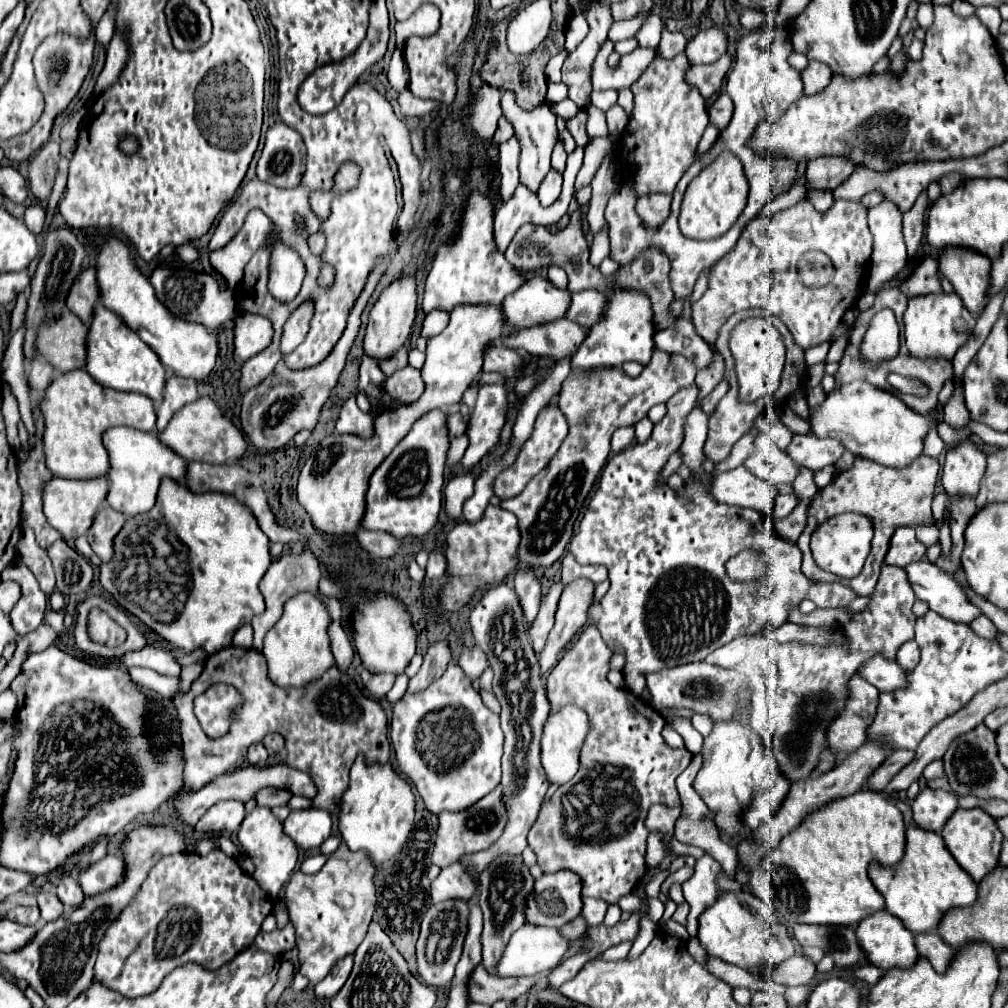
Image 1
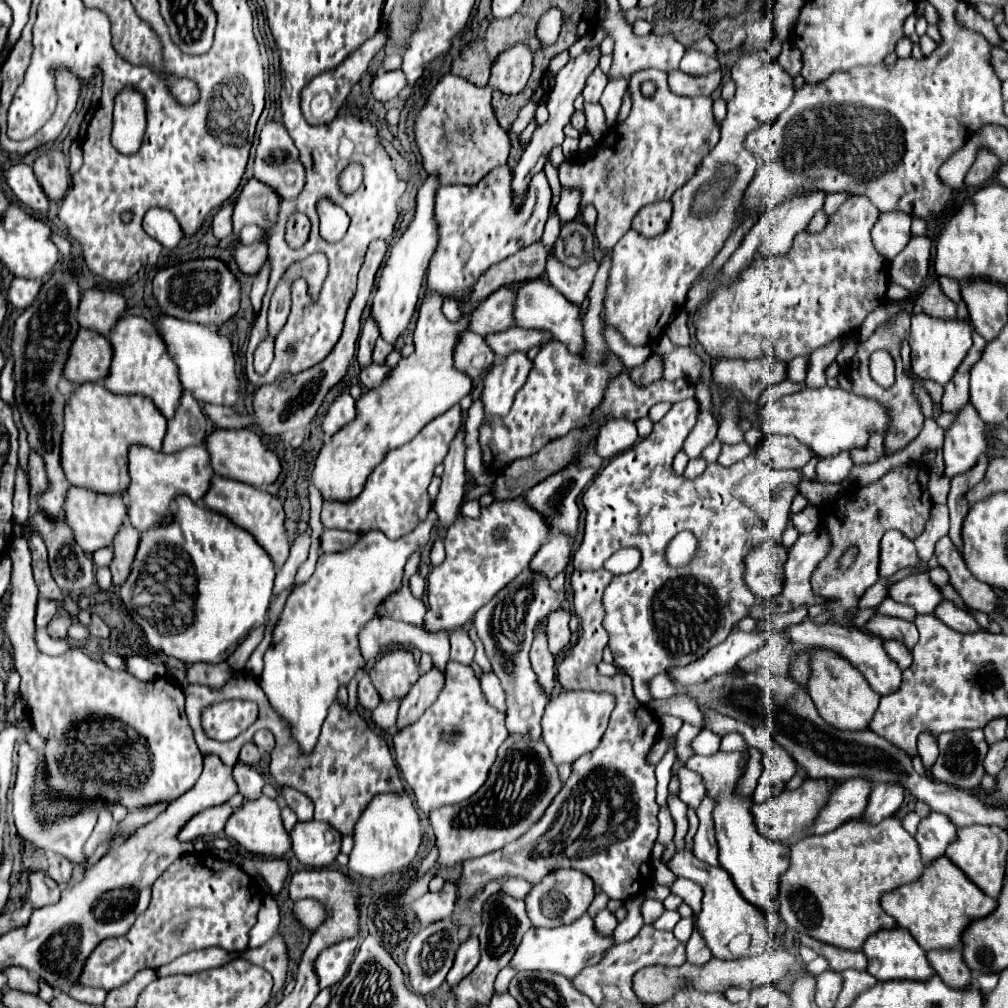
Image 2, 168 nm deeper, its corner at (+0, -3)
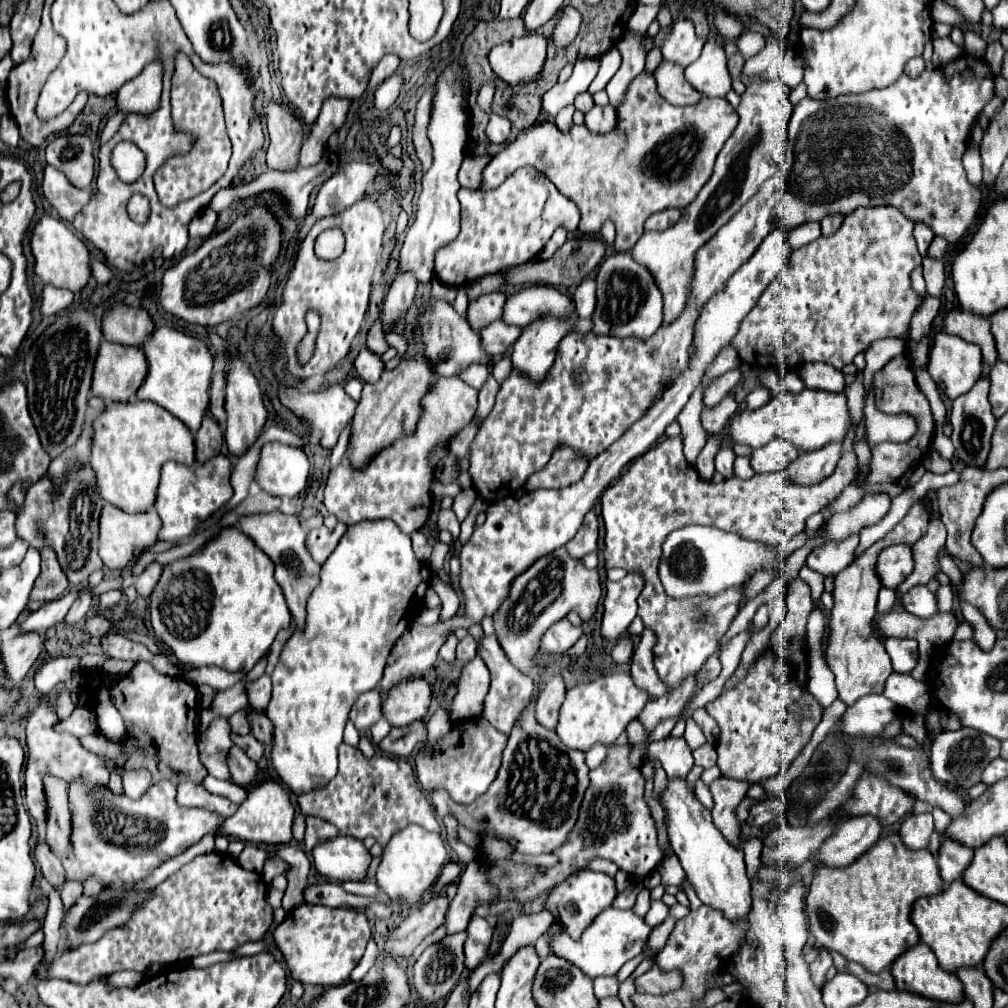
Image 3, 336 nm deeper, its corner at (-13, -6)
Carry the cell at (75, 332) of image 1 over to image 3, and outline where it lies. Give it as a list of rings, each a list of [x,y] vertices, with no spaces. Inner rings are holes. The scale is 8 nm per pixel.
[[[103,341],[99,347],[97,361],[95,361],[91,393],[105,401],[131,401],[137,389],[143,385],[147,371],[149,371],[149,365],[147,365],[145,353],[139,347],[125,347],[119,343]]]

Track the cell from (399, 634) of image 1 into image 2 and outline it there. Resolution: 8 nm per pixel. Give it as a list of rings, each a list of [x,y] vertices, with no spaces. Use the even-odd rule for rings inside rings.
[[[402,646],[386,650],[384,656],[380,656],[370,670],[372,684],[380,692],[382,700],[404,698],[404,694],[408,694],[418,676],[420,672],[412,652]]]

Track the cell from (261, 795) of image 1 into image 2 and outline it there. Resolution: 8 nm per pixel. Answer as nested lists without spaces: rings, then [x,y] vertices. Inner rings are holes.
[[[236,764],[232,774],[234,774],[234,778],[236,778],[236,784],[238,784],[240,794],[244,796],[244,800],[256,800],[256,798],[262,796],[264,778],[256,772],[256,768],[244,766],[244,764]],[[238,768],[242,768],[242,770],[238,772]]]

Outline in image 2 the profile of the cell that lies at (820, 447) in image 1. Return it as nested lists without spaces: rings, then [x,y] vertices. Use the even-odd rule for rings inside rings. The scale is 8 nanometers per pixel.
[[[768,436],[764,440],[764,446],[760,446],[756,452],[756,458],[768,464],[770,468],[778,470],[802,470],[816,454],[802,442],[798,442],[792,436]]]

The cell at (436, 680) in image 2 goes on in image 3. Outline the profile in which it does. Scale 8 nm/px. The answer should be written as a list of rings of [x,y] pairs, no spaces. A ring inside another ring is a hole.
[[[417,721],[405,729],[391,729],[389,735],[377,747],[383,753],[395,755],[395,757],[409,757],[425,741],[427,741],[427,729],[421,721]]]

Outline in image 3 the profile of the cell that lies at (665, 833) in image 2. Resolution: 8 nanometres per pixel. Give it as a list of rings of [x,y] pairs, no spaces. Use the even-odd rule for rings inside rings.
[[[667,737],[663,741],[651,743],[649,747],[649,757],[657,757],[669,777],[673,775],[687,775],[694,766],[693,755],[687,743],[675,743],[673,739]]]

